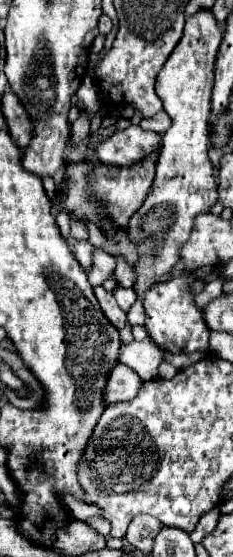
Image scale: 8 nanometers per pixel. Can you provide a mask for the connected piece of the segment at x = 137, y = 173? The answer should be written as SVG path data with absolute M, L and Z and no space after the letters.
M148 158L142 160L130 168L120 168L120 166L96 166L96 164L70 164L68 166L68 182L64 184L62 192L60 192L60 208L66 208L70 216L74 216L76 220L90 220L94 224L98 224L102 218L110 218L114 220L114 224L126 228L128 220L132 218L132 214L142 206L152 180L154 180L154 166L156 160Z

